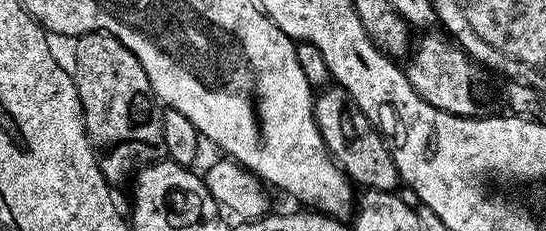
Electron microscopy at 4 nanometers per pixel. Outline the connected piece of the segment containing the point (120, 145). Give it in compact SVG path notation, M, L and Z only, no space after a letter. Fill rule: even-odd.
M89 32L86 36L76 37L75 44L77 49L73 52L71 75L85 115L85 133L89 135L89 143L94 149L102 153L110 151L109 156L100 157L99 163L105 179L110 185L117 186L124 176L132 177L139 166L154 163L166 157L159 104L151 90L151 82L147 82L147 70L143 70L139 58L135 58L135 54L131 54L131 50L123 46L123 42L119 42L114 36L109 36L105 32Z

